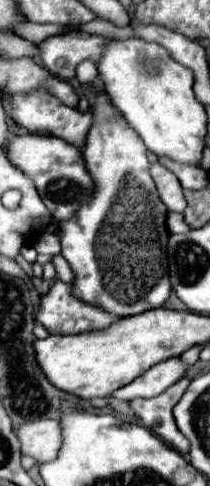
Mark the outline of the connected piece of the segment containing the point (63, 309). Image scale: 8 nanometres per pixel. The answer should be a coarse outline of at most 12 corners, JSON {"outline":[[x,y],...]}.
{"outline":[[70,283],[42,295],[38,323],[74,335],[120,321],[72,295]]}

